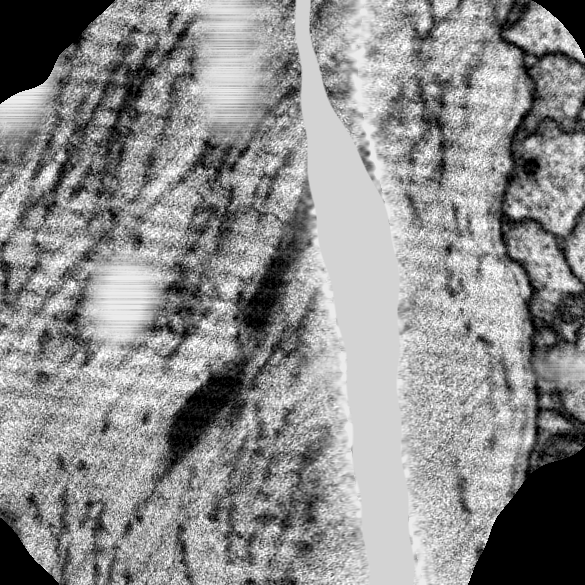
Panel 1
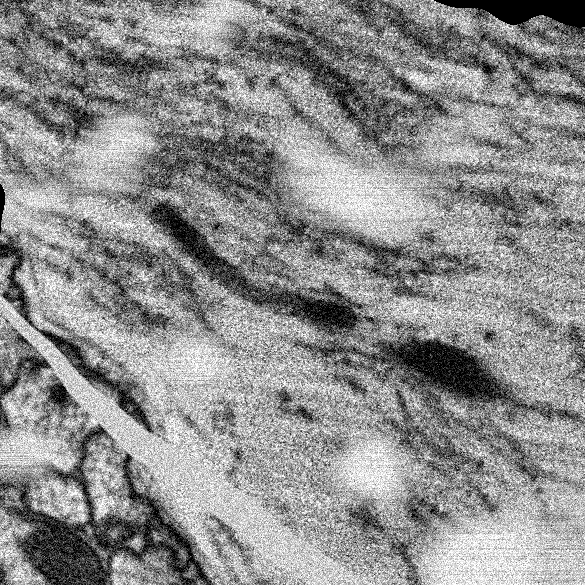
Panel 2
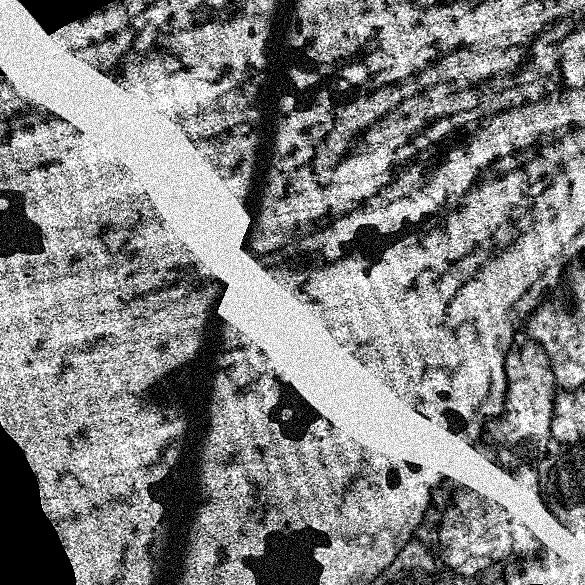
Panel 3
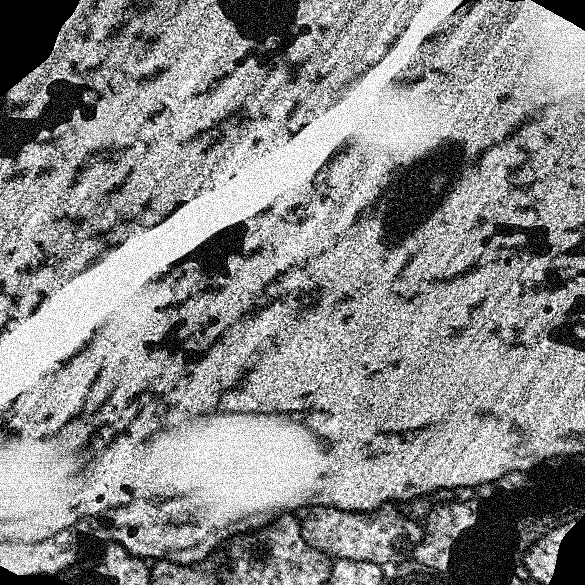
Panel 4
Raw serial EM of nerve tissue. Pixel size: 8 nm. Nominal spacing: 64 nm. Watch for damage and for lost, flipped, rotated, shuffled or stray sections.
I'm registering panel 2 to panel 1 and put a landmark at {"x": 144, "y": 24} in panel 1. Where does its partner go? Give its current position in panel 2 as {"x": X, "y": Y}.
{"x": 259, "y": 11}

